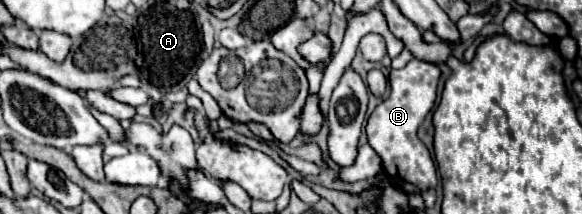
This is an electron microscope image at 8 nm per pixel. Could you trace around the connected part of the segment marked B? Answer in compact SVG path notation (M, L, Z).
M412 59L402 69L390 69L388 81L390 81L390 95L378 103L378 107L372 111L366 133L368 143L376 149L376 153L382 157L384 173L388 175L392 185L400 185L404 193L416 193L426 191L430 187L436 187L436 165L426 149L426 145L418 139L418 127L424 121L424 117L430 113L436 101L436 89L440 81L440 67L436 63Z

